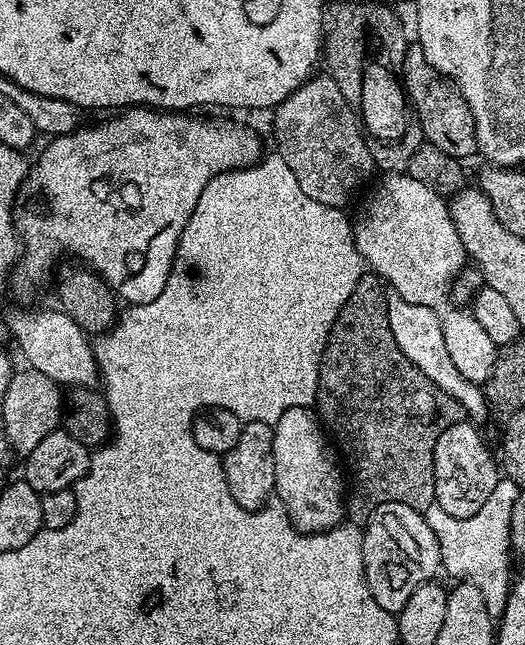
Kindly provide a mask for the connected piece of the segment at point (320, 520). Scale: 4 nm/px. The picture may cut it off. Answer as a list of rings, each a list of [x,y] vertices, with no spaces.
[[[291,407],[286,410],[285,414],[282,414],[281,418],[278,418],[278,422],[273,425],[273,432],[275,495],[279,503],[287,509],[288,516],[292,519],[292,527],[307,533],[333,531],[341,523],[339,520],[343,521],[346,516],[346,476],[342,471],[337,449],[333,447],[329,437],[322,431],[321,421],[312,408]]]

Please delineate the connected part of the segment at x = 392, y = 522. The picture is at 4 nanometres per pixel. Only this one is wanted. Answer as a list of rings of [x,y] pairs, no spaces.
[[[386,502],[372,511],[372,516],[362,528],[364,534],[364,573],[366,582],[370,586],[370,594],[374,594],[374,602],[382,606],[382,610],[399,614],[402,606],[406,606],[406,598],[418,590],[418,586],[429,583],[435,572],[441,571],[438,540],[434,531],[427,525],[423,512],[414,510],[410,506],[402,506],[402,502]]]

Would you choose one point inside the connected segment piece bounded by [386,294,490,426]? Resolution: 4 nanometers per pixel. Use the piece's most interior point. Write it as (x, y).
(417, 332)

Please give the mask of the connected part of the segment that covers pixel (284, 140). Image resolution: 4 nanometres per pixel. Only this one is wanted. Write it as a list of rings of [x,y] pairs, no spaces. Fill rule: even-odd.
[[[327,74],[309,76],[306,83],[298,86],[298,90],[294,90],[294,94],[290,94],[281,104],[276,105],[271,116],[272,132],[276,135],[275,151],[282,158],[282,162],[290,166],[294,178],[298,178],[302,194],[314,198],[314,202],[343,209],[344,203],[355,194],[356,187],[374,172],[374,165],[370,150],[364,141],[360,121],[356,119],[356,111],[346,102],[338,82],[334,82],[334,78]]]

